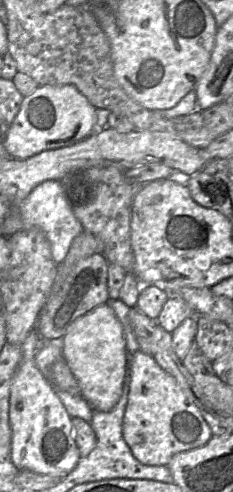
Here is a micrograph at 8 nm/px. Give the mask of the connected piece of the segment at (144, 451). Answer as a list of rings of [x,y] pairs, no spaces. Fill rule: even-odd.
[[[141,350],[130,355],[129,393],[122,433],[133,456],[140,463],[152,466],[167,465],[175,454],[201,447],[212,437],[211,428],[202,417],[200,404],[192,391],[181,388],[176,380],[157,364],[153,356]]]

